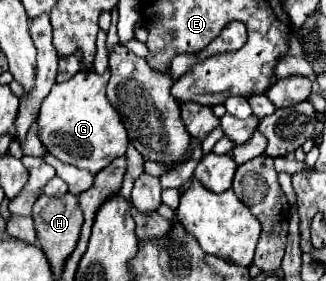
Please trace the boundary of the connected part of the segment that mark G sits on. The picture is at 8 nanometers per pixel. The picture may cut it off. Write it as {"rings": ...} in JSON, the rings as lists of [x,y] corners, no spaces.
{"rings":[[[79,71],[63,83],[55,83],[51,93],[43,99],[39,111],[39,141],[43,147],[63,163],[87,169],[91,175],[107,167],[115,157],[125,155],[127,131],[119,113],[105,97],[109,71],[97,75],[95,71]]]}

